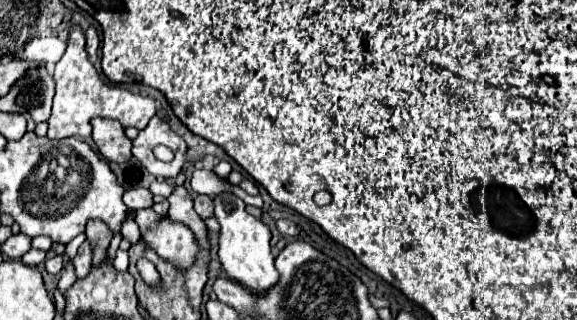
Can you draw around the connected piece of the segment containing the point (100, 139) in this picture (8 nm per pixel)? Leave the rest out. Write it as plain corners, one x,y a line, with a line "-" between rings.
92,118
92,140
100,154
110,162
126,162
132,158
132,142
126,138
122,124
116,120

